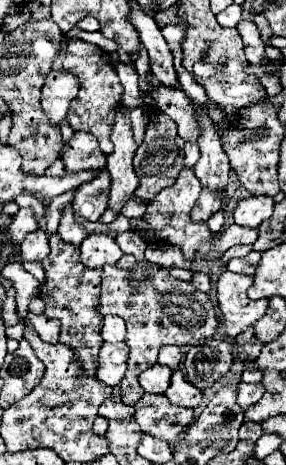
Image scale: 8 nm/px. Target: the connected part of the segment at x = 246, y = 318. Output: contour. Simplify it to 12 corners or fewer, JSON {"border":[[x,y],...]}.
{"border":[[225,271],[217,281],[223,329],[237,337],[265,315],[249,299],[253,277]]}

